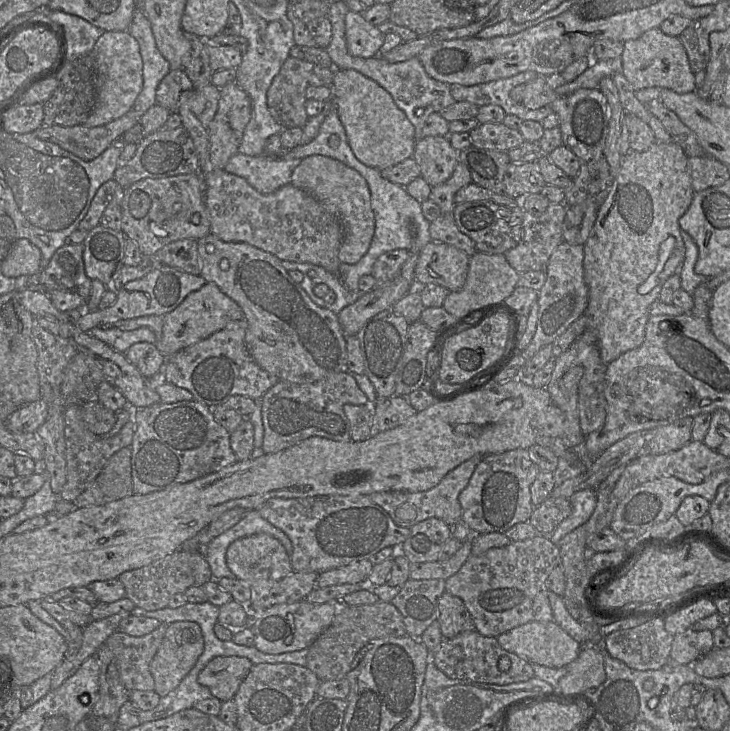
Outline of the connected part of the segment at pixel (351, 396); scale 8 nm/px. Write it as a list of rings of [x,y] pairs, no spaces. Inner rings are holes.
[[[345,371],[308,384],[279,381],[256,401],[260,401],[264,428],[262,449],[265,454],[272,454],[312,436],[352,441],[350,423],[343,407],[346,404],[365,405],[368,398],[353,375]]]

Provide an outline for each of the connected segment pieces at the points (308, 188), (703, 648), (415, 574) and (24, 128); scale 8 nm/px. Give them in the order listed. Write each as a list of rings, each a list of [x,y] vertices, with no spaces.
[[[313,155],[301,160],[291,175],[290,183],[312,195],[341,223],[343,240],[338,253],[340,262],[347,264],[359,262],[367,253],[375,232],[371,194],[362,175],[336,159]]]
[[[688,628],[674,635],[671,659],[679,664],[695,661],[714,648],[714,637],[711,630],[695,630]]]
[[[472,539],[462,542],[460,549],[449,559],[432,562],[410,563],[412,580],[443,579],[454,575],[471,555]]]
[[[21,104],[8,112],[2,118],[2,129],[10,133],[25,134],[36,131],[43,126],[43,104]]]

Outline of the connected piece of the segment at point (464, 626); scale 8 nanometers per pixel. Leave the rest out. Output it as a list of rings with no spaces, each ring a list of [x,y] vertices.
[[[444,592],[438,598],[438,617],[441,633],[444,638],[475,630],[475,625],[464,602],[457,596]]]

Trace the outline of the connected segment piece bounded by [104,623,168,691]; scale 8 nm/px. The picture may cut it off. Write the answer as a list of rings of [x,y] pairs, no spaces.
[[[162,623],[157,629],[141,637],[116,630],[106,639],[104,644],[113,652],[121,682],[128,691],[155,690],[150,663],[162,643],[167,625]]]

